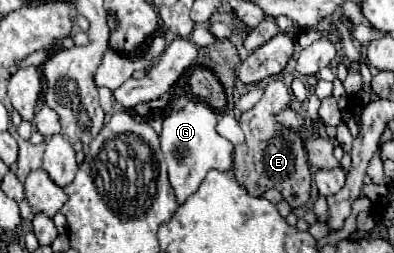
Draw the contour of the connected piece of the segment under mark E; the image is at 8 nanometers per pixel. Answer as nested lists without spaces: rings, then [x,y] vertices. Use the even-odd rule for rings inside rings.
[[[271,81],[265,87],[265,93],[261,101],[245,111],[239,119],[239,125],[245,133],[245,143],[235,147],[233,153],[233,171],[237,181],[255,197],[263,195],[267,189],[279,189],[283,193],[283,199],[293,207],[303,207],[309,201],[311,191],[311,171],[307,165],[307,151],[303,145],[301,135],[295,129],[289,129],[275,121],[277,113],[283,109],[289,109],[293,101],[291,89],[285,87],[281,81]]]

